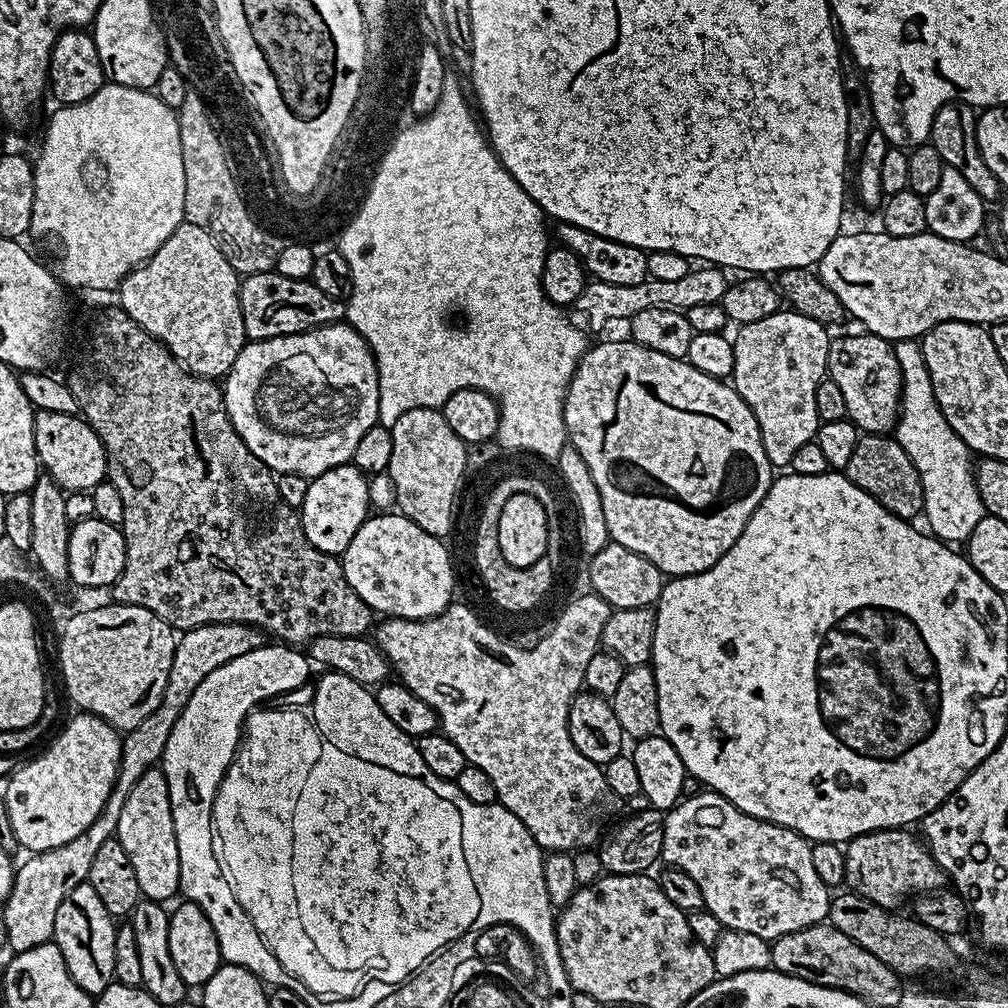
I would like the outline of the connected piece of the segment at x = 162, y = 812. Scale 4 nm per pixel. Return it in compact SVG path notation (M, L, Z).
M163 767L146 770L146 774L134 782L134 790L130 790L130 798L126 798L122 814L118 814L114 839L122 842L122 850L130 857L143 899L168 902L172 895L180 892L178 838L170 806L170 786Z

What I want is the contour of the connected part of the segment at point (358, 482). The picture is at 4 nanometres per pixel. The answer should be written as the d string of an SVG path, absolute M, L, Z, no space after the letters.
M347 463L326 470L309 483L306 502L298 511L306 538L310 538L314 547L323 552L342 554L346 546L350 546L350 538L358 534L358 526L362 526L370 515L368 480L369 477L359 468Z

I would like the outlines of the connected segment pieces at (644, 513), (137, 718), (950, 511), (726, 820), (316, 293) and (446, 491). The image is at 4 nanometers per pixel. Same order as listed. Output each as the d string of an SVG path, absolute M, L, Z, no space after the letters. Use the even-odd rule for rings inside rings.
M631 338L593 343L585 352L576 373L572 375L564 399L564 431L571 447L582 454L582 462L586 462L594 478L594 486L598 486L609 537L615 543L626 546L626 550L634 550L634 554L642 554L642 558L654 562L654 566L658 566L668 578L693 576L714 566L714 562L718 562L718 558L722 558L722 554L726 554L726 550L730 550L730 546L738 542L746 522L752 517L762 498L766 498L768 487L774 479L772 463L766 458L766 450L762 450L762 434L758 430L758 422L750 406L746 406L746 402L736 393L731 383L715 380L714 377L699 372L687 359L675 360L666 354L658 354L658 350L650 350Z
M107 602L101 608L88 608L85 612L76 612L64 624L64 633L60 636L60 672L64 675L64 688L68 691L68 696L77 704L79 711L84 714L91 714L102 718L107 724L119 730L121 733L134 730L134 726L138 726L138 722L142 722L142 718L154 714L154 710L158 710L158 702L162 702L164 691L166 690L166 678L170 678L170 662L174 662L174 650L178 639L177 633L164 621L158 618L150 610L146 610L142 606L134 606L133 604L117 604L115 602Z
M897 340L894 347L902 374L900 416L896 420L894 438L900 443L902 450L910 454L910 462L914 462L922 478L923 519L928 519L927 527L931 535L939 541L967 541L974 526L978 526L978 522L986 514L980 492L976 489L973 453L964 445L962 438L958 438L954 430L950 430L934 398L930 374L926 370L920 344L916 340Z
M700 790L689 800L681 799L665 815L660 855L667 867L682 870L698 882L704 907L724 924L725 929L758 934L758 938L771 942L782 938L782 934L794 934L794 930L827 921L830 889L814 871L811 849L812 844L797 832L791 832L780 824L771 824L769 820L754 818L714 791Z
M259 272L243 277L240 281L240 309L245 337L249 341L269 340L279 336L293 336L321 328L324 324L338 324L345 319L345 301L330 298L330 294L318 290L309 278L286 278L286 274Z
M438 408L406 410L391 430L394 450L390 450L386 476L392 479L399 515L422 526L426 534L448 538L456 520L456 495L464 474L469 471L464 441L450 430L450 422L446 422L443 411Z

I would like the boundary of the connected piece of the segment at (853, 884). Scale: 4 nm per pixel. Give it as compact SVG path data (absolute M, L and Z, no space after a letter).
M890 828L883 832L867 832L847 841L844 848L844 884L851 891L865 896L883 908L903 909L910 897L935 893L946 884L944 871L936 865L936 859L919 835L911 836L904 828Z

